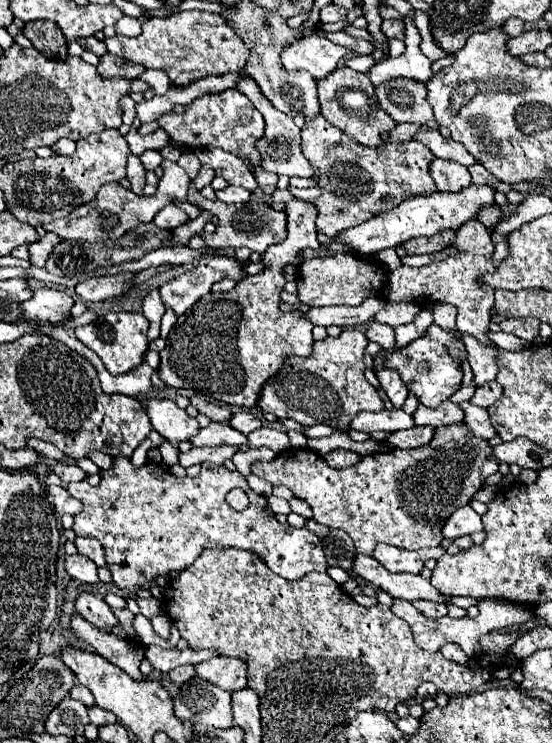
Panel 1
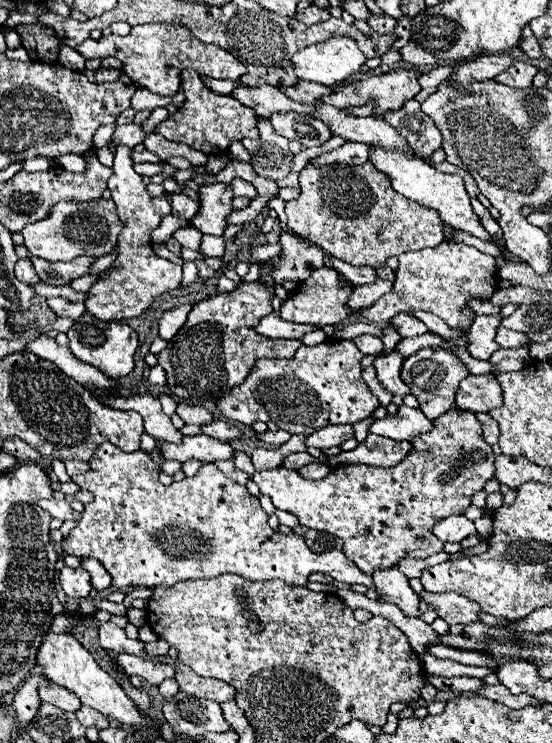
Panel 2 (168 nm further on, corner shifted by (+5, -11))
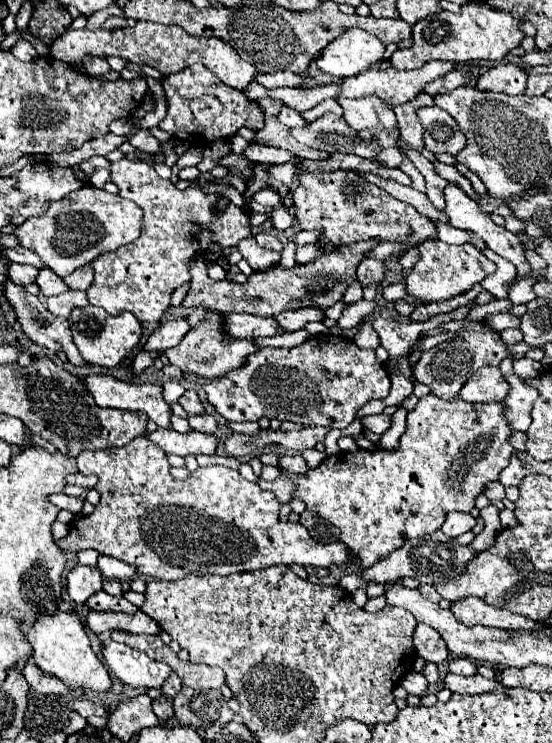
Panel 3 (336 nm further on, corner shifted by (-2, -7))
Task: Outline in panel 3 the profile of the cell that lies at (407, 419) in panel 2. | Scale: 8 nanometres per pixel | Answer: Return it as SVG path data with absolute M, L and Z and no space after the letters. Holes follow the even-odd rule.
M387 414L365 416L365 418L361 418L361 424L363 424L363 430L369 430L369 432L381 436L385 430L389 430L389 426L391 426L391 416L387 416Z

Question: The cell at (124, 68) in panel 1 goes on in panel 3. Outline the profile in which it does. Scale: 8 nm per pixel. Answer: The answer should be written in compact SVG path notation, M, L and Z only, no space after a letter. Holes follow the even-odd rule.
M85 56L85 58L83 58L83 66L85 66L85 70L89 72L89 76L105 74L105 72L111 70L109 64L107 64L107 60L101 58L101 56Z

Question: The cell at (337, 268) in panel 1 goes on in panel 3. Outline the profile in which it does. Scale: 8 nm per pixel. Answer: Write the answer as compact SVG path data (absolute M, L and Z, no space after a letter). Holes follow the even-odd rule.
M299 308L299 312L281 312L275 316L275 320L283 332L295 332L301 330L307 322L321 322L323 312L315 312L315 308Z

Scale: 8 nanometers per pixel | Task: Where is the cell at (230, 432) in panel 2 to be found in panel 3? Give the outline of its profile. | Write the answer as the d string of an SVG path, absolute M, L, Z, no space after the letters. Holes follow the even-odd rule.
M201 414L201 416L189 416L187 418L189 426L193 430L199 430L199 432L207 432L207 434L213 434L217 430L217 420L209 414Z

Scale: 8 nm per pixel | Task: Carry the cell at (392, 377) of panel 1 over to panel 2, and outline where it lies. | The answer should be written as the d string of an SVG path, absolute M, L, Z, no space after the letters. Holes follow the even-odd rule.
M394 350L388 354L382 354L374 360L376 372L378 372L378 382L384 386L384 390L388 390L392 396L400 394L406 396L408 394L408 386L402 384L400 380L400 368L402 368L404 358L400 354L396 354Z

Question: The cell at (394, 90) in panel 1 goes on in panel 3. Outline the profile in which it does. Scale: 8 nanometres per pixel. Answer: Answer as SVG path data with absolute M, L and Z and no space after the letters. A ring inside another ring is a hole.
M439 106L421 108L417 112L423 128L425 128L425 146L437 154L437 152L449 152L457 156L465 146L467 138L457 126L457 122Z

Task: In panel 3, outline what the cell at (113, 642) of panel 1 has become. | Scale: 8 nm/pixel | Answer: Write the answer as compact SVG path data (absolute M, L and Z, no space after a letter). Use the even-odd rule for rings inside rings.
M161 696L161 698L157 698L155 702L153 702L153 710L155 710L155 714L159 716L159 720L169 720L171 716L173 716L173 700L169 698L165 698L165 696Z

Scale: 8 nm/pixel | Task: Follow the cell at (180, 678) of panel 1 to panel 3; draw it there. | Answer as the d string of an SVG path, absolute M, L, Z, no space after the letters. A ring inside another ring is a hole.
M171 672L169 676L167 676L167 680L163 682L163 686L161 686L161 692L165 694L165 696L177 696L177 692L181 690L181 678L175 674L175 672Z

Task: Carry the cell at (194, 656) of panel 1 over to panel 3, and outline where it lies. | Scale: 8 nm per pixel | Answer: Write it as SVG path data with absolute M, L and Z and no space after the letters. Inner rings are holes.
M119 642L105 644L103 658L119 682L131 688L161 688L167 674L171 674L165 662L155 662L145 652Z

